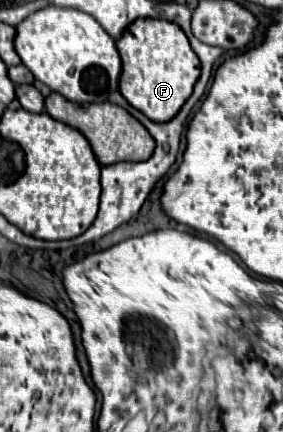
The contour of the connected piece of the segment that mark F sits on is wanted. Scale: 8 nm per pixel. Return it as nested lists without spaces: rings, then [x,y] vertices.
[[[141,18],[125,28],[123,38],[117,40],[117,50],[123,64],[119,78],[123,98],[153,122],[169,122],[191,96],[199,78],[199,58],[191,50],[185,32],[175,22]]]

